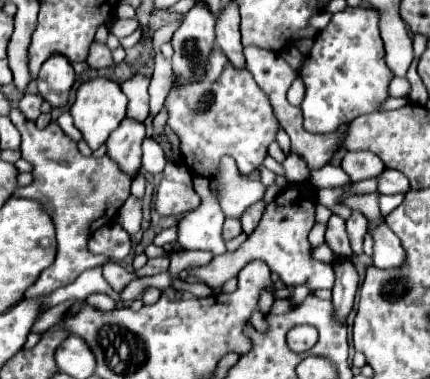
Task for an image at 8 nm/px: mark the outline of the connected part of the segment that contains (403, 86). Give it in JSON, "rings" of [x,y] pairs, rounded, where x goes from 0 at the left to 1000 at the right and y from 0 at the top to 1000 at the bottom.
{"rings":[[[916,203],[916,208],[907,214],[902,245],[907,245],[912,256],[940,256],[940,251],[949,251],[949,240],[953,240],[953,219],[949,219],[940,203]]]}

